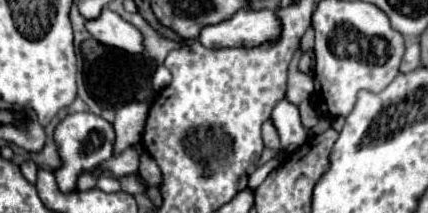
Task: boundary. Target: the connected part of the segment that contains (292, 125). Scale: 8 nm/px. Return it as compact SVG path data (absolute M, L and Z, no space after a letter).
M287 98L279 100L279 104L275 104L273 112L271 112L271 122L275 126L275 130L279 132L281 138L281 146L291 152L297 146L301 146L307 138L307 130L301 124L299 118L299 108L295 104L291 104Z

